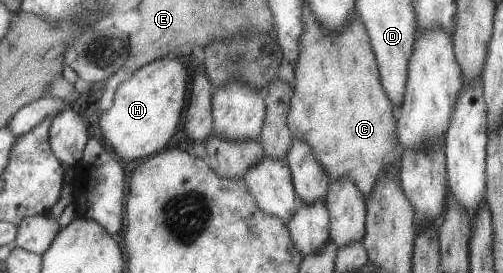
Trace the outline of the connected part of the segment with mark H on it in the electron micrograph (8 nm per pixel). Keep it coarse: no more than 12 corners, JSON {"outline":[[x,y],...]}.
{"outline":[[178,57],[136,68],[97,124],[124,163],[159,152],[187,91]]}

